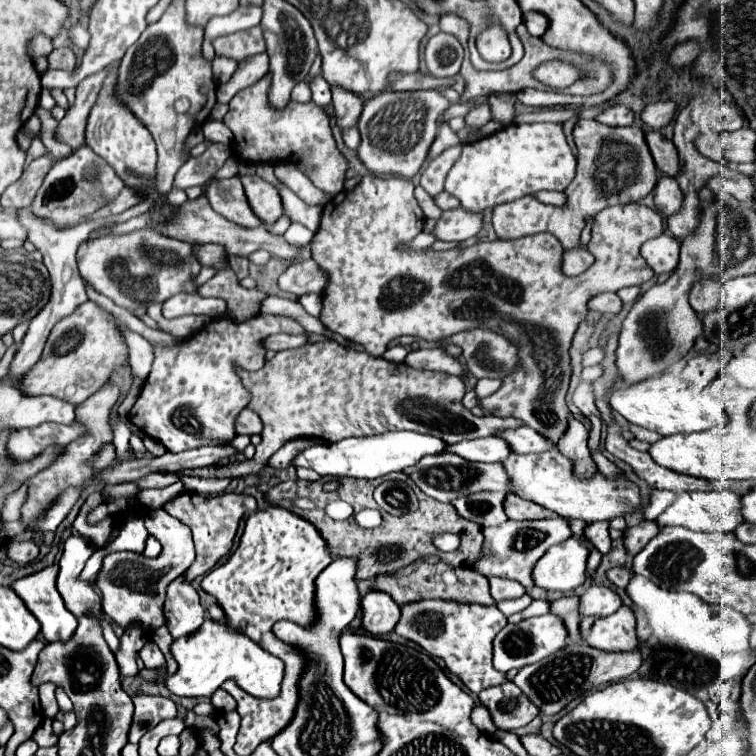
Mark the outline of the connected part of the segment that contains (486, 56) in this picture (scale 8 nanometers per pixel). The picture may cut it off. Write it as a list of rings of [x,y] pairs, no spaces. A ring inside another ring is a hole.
[[[492,25],[490,29],[486,29],[484,33],[480,33],[480,37],[476,39],[478,45],[478,53],[484,61],[490,63],[498,63],[508,59],[510,55],[510,45],[508,45],[508,37],[504,33],[504,29],[500,29],[498,25]]]

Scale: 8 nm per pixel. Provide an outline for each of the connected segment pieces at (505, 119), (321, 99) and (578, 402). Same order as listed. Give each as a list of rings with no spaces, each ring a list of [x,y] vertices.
[[[490,95],[488,103],[492,107],[492,119],[498,119],[502,125],[512,123],[514,117],[514,95]]]
[[[316,77],[312,83],[310,83],[310,89],[312,89],[312,101],[316,105],[328,105],[330,111],[332,111],[332,95],[328,93],[330,85],[324,81],[324,77]]]
[[[584,381],[576,387],[576,391],[572,393],[572,403],[586,415],[586,417],[592,417],[592,415],[598,415],[600,417],[600,411],[594,403],[594,393],[590,389],[590,385]]]

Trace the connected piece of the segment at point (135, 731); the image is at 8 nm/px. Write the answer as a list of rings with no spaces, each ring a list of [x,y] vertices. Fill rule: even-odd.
[[[136,695],[134,699],[134,719],[130,727],[130,743],[138,743],[140,737],[156,727],[164,719],[176,717],[176,703],[160,695]]]

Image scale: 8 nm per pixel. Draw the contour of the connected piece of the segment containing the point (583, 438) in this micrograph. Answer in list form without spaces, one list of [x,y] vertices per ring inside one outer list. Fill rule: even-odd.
[[[578,419],[568,421],[568,429],[560,437],[558,449],[560,453],[568,453],[568,457],[576,457],[576,469],[580,469],[580,473],[588,473],[588,465],[596,465],[588,451],[588,431]]]

